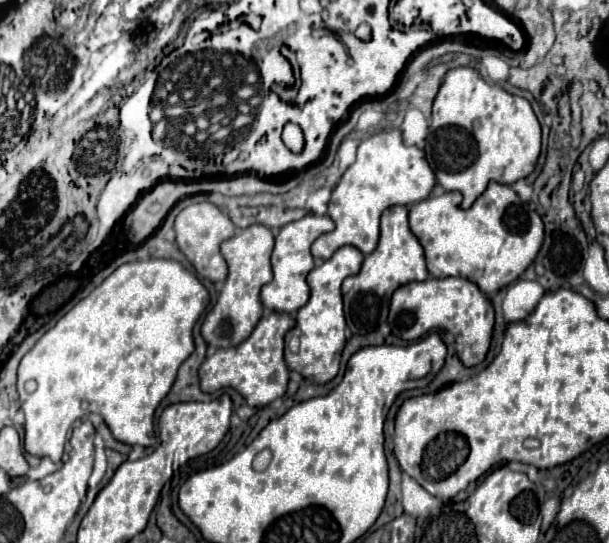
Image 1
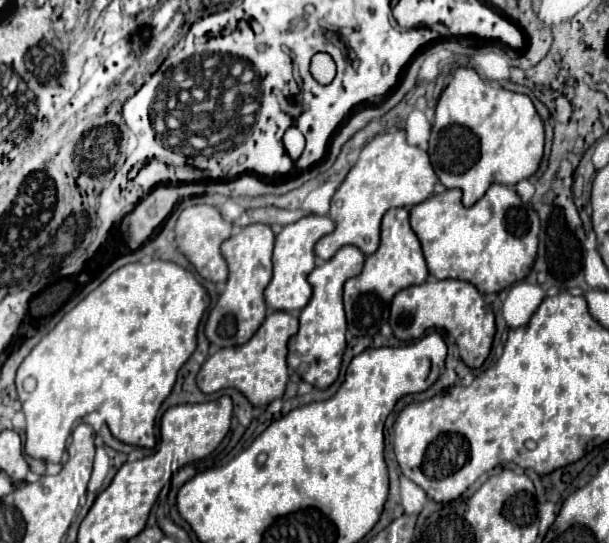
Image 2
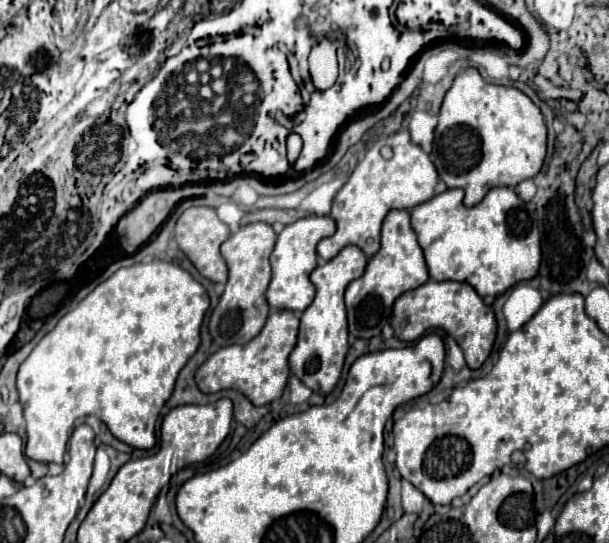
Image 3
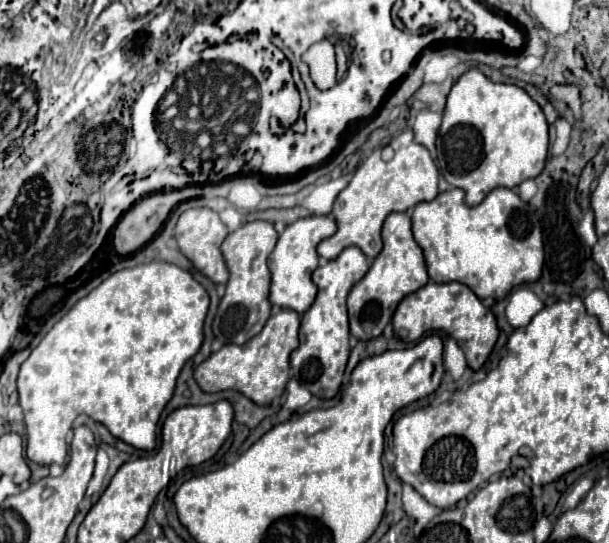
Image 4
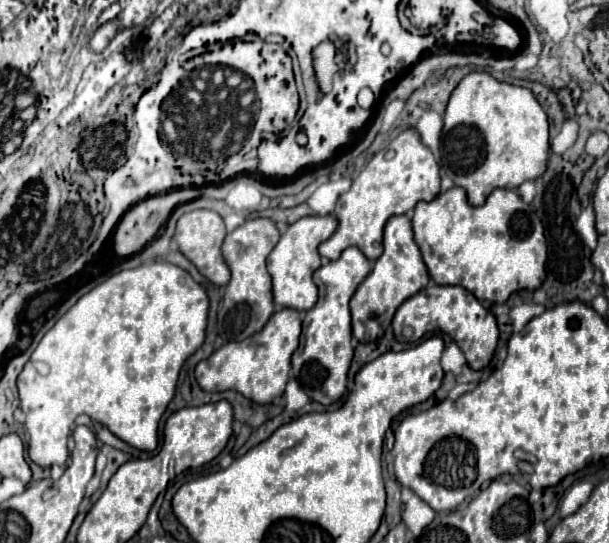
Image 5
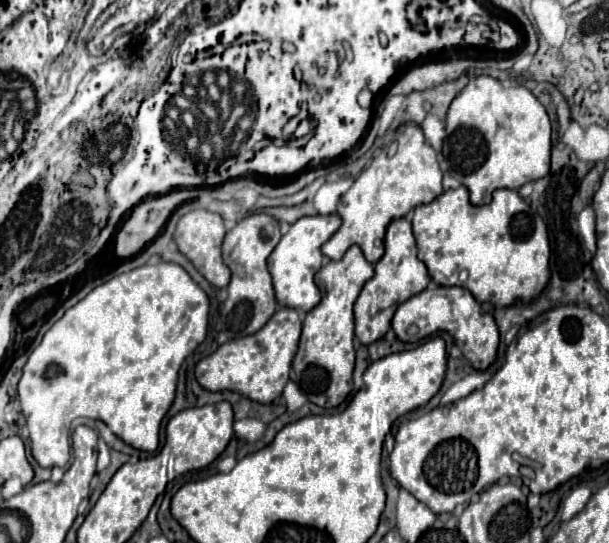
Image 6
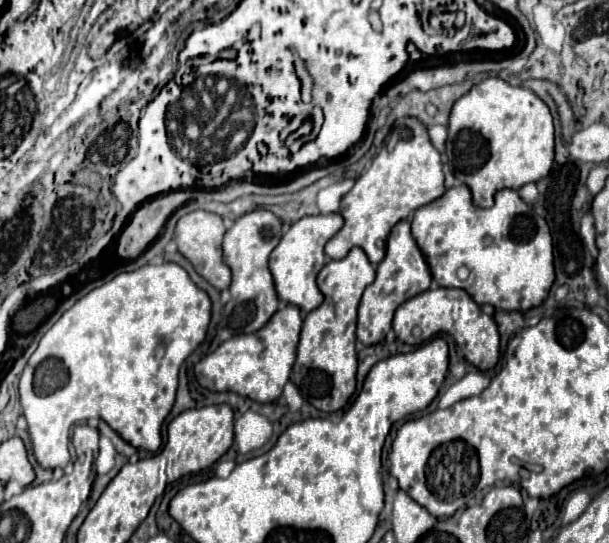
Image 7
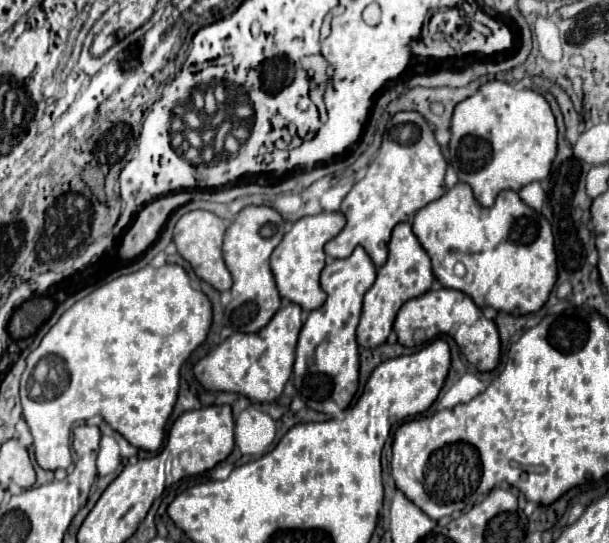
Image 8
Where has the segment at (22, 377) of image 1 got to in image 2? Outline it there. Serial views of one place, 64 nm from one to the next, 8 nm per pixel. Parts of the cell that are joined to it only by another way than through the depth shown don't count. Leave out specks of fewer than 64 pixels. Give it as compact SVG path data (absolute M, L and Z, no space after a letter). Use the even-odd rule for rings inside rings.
M152 260L148 264L134 262L110 274L32 348L18 368L16 386L26 416L26 454L48 462L60 462L74 422L90 412L100 412L112 436L120 442L154 448L158 410L170 394L178 370L196 350L196 328L208 304L210 296L194 274L168 260ZM26 378L36 380L30 392L24 388Z

